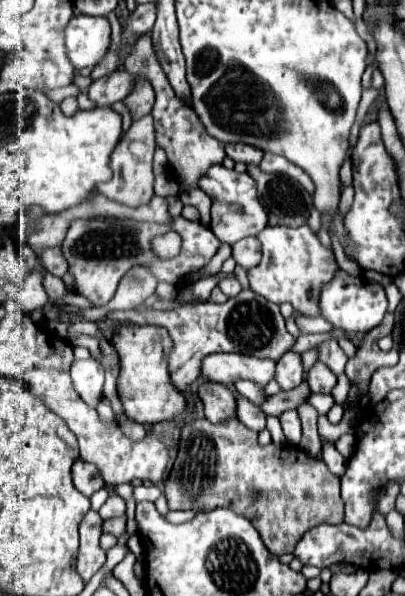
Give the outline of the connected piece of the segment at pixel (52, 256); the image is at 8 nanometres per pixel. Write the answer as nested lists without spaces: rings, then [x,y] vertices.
[[[59,246],[43,252],[43,264],[45,264],[47,272],[57,276],[57,278],[63,278],[67,274],[67,264],[65,264],[65,258],[61,256]]]

